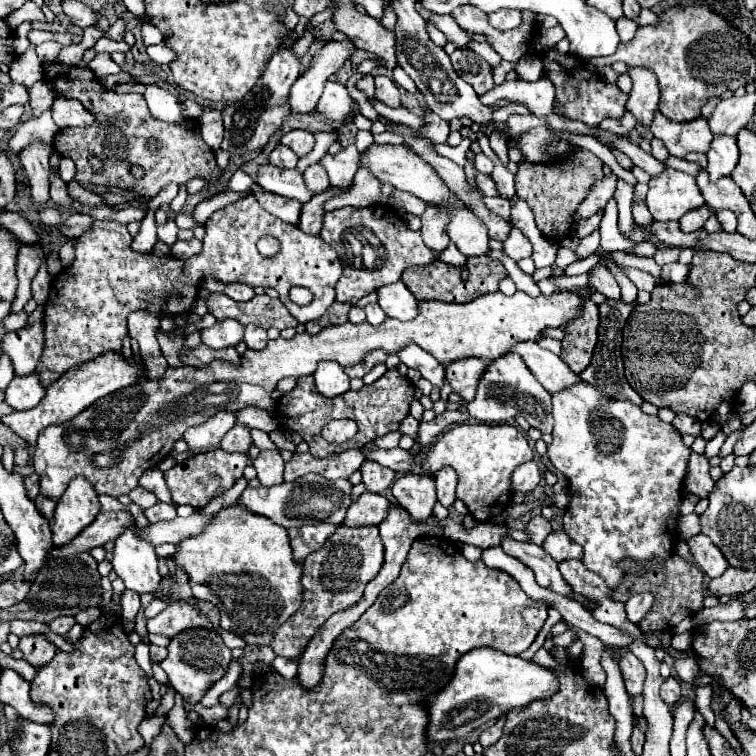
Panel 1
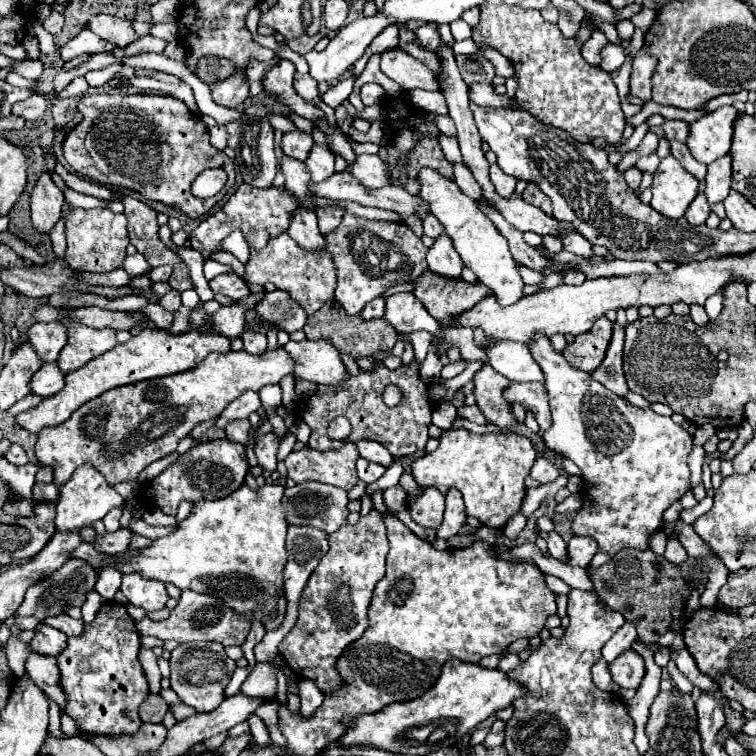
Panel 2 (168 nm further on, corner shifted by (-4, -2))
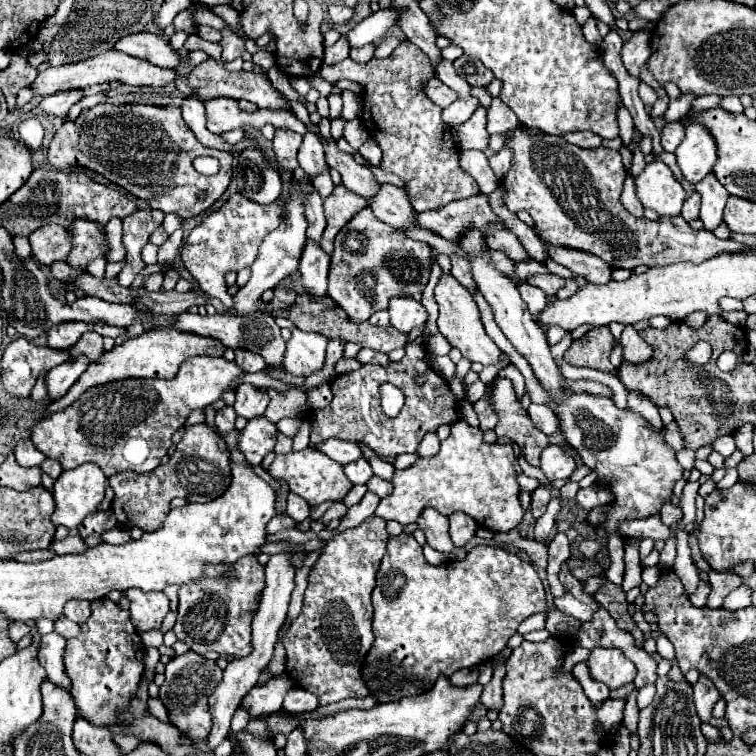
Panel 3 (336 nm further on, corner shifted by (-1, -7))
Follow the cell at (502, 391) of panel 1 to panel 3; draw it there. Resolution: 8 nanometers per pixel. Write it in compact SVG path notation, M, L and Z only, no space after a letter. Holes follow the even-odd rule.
M530 403L528 407L528 415L532 419L532 423L546 435L552 435L558 431L558 421L556 421L556 413L548 407L548 405L536 405Z

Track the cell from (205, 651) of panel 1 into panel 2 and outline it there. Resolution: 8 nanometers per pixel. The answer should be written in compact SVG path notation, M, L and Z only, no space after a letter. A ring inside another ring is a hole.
M199 642L199 644L179 644L171 652L171 688L177 692L183 704L193 706L197 712L211 712L223 700L223 690L229 684L237 664L225 654L223 644Z

